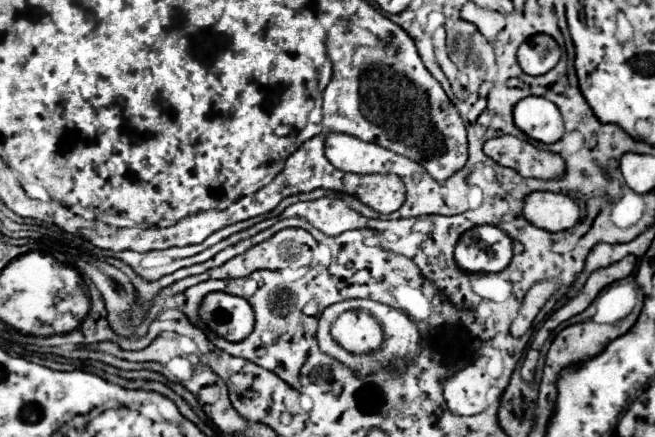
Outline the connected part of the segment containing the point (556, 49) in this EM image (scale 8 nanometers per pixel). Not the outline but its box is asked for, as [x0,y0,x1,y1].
[518,34,560,76]

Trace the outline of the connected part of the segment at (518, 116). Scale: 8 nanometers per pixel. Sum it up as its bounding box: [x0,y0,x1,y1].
[514,96,564,144]

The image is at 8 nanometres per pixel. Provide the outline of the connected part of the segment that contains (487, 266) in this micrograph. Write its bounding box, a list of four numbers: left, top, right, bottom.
[454,224,512,272]

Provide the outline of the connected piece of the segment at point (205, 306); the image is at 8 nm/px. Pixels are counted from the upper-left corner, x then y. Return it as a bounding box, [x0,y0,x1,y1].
[200,292,256,342]

